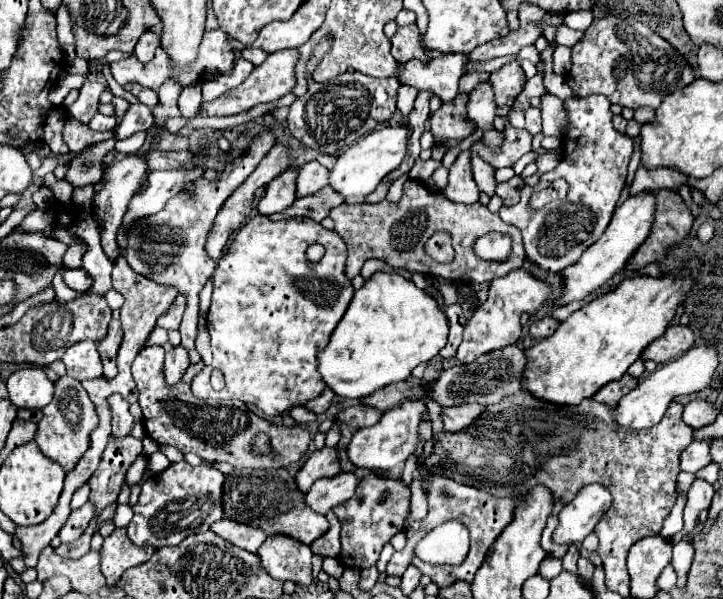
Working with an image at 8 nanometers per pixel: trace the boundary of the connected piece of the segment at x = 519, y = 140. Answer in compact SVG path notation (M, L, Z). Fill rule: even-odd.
M505 122L503 128L503 146L495 152L487 150L483 146L483 142L475 142L473 150L485 160L489 162L491 158L491 166L493 168L505 168L505 166L513 166L523 154L527 154L531 150L531 134L525 128L515 128L509 122Z

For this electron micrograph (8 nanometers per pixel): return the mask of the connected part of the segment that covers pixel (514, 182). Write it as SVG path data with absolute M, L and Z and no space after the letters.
M513 176L511 180L507 180L507 182L497 186L497 196L503 200L505 206L511 206L511 204L515 204L519 200L519 192L521 192L523 184L525 184L523 178Z

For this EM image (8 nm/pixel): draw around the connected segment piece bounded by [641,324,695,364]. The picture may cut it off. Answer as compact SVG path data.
M681 324L669 326L661 338L651 342L643 350L641 360L655 360L659 364L669 362L669 360L681 356L683 352L687 352L693 346L693 342L695 342L695 336L689 330L689 326L681 326Z

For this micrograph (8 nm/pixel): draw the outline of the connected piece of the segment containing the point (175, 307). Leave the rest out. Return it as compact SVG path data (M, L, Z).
M177 296L177 300L173 300L171 308L163 316L157 318L157 326L165 328L165 330L177 330L181 324L183 308L185 308L185 300L183 300L183 296Z

